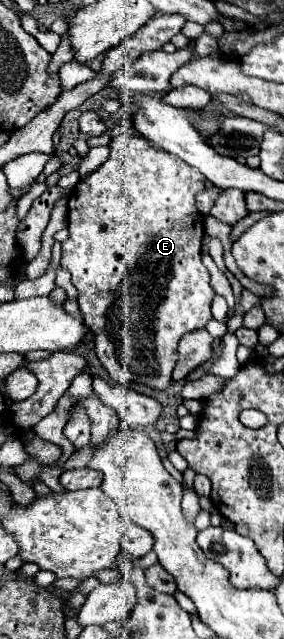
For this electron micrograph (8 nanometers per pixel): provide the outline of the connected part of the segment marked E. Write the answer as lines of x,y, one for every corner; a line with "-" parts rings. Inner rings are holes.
131,133
117,135
111,139
109,147
111,147
109,159
97,171
79,179
77,187
73,189
73,193
69,197
69,233
71,233
71,237
63,243
61,267
71,273
71,281
79,291
77,301
79,301
79,309
83,313
85,325
91,329
91,333
95,337
95,353
97,353
101,365
111,375
111,379
115,379
121,385
139,381
151,389
167,389
167,385
171,381
171,371
177,361
179,339
189,331
201,329
209,319
213,319
211,301
215,297
215,291
211,287
209,271
201,261
201,241
203,241
201,237
205,235
205,227
203,227
205,219
199,213
197,201
195,201
197,193
201,193
205,189
205,177
197,169
193,169
191,165
181,161
179,157
175,157
163,149
155,149
153,145
149,145
149,141
145,137
139,137
139,135
131,135

